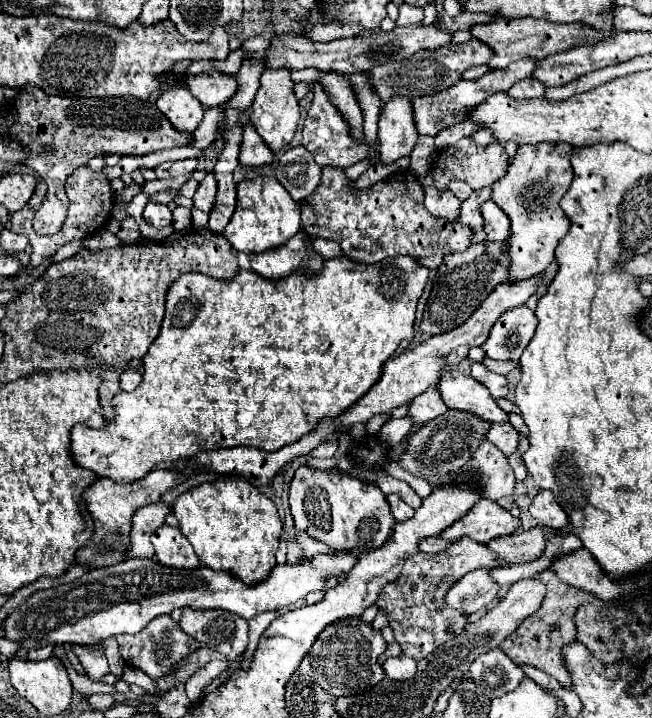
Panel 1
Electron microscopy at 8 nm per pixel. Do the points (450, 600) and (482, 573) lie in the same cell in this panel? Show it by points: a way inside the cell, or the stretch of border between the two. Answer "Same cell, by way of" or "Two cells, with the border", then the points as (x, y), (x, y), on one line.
Same cell, by way of (465, 584)

